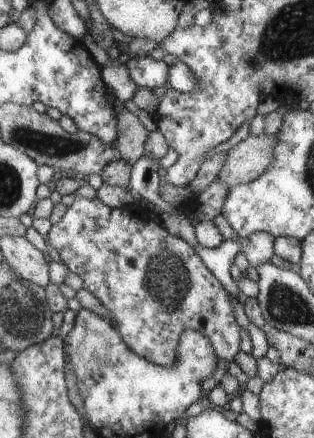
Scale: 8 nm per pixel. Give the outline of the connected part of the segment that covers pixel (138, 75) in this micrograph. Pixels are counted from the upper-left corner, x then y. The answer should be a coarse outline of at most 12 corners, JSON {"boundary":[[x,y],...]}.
{"boundary":[[130,58],[128,75],[141,88],[167,87],[169,65]]}

